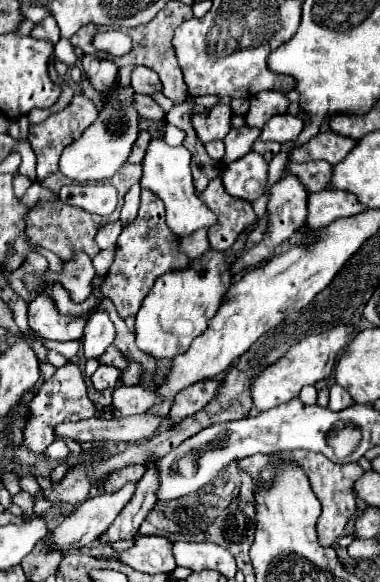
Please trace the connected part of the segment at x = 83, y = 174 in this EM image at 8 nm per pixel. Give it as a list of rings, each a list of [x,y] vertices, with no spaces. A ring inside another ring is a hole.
[[[84,56],[82,58],[82,70],[88,78],[88,82],[94,86],[96,92],[104,96],[100,114],[92,126],[84,130],[84,134],[64,148],[60,158],[60,172],[68,176],[70,180],[78,182],[100,182],[112,178],[128,160],[132,146],[140,132],[140,116],[136,110],[136,104],[132,102],[134,94],[130,86],[120,86],[118,66],[108,58],[98,56]]]

